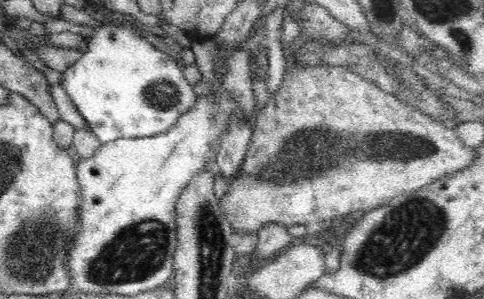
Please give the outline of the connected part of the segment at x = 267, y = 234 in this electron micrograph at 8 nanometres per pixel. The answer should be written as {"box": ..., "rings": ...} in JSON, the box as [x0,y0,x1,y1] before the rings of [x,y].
{"box":[249,222,292,268],"rings":[[[267,222],[260,227],[258,232],[258,246],[256,250],[249,257],[251,259],[251,266],[259,268],[265,263],[265,258],[268,256],[276,256],[283,252],[291,245],[292,235],[288,233],[288,228],[278,222]]]}

